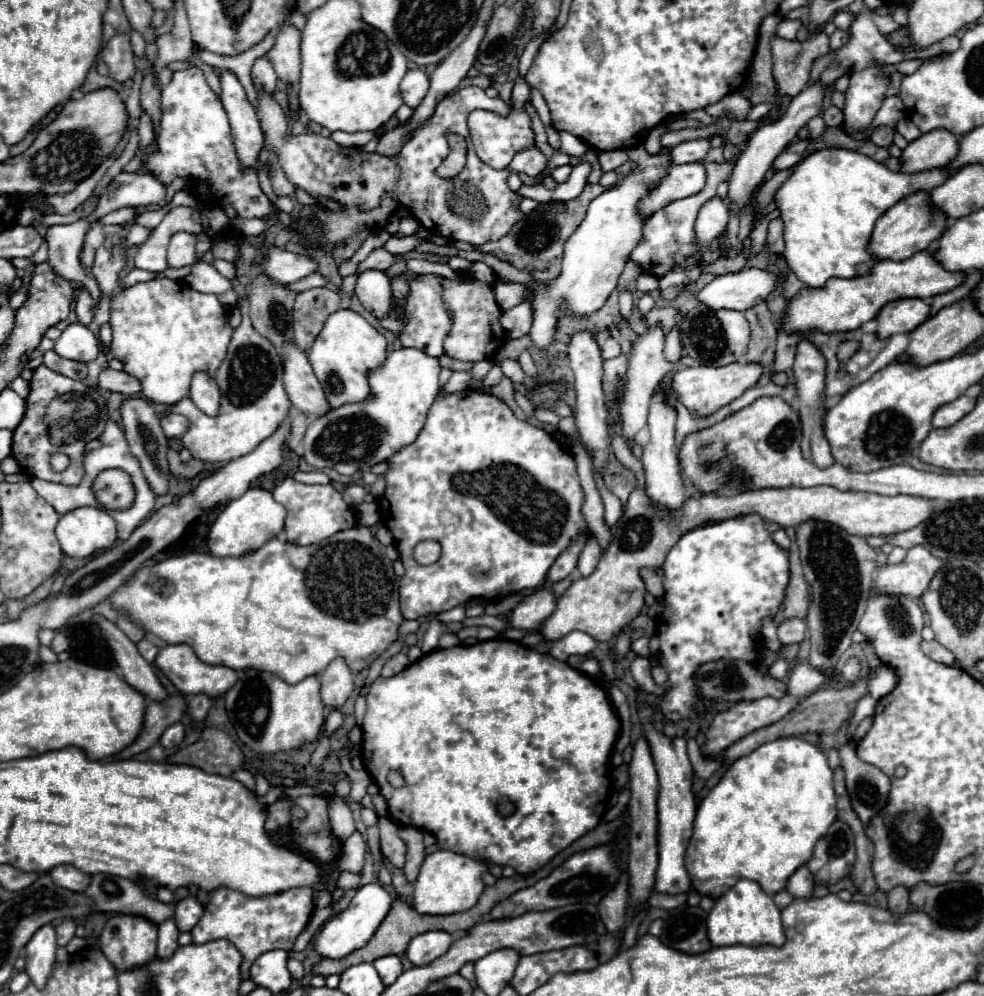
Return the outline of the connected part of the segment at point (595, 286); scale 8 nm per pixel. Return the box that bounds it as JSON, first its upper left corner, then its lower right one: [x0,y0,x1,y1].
[528,145,670,351]

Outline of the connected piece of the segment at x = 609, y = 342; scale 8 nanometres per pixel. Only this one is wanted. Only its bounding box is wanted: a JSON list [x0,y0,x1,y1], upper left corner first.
[602,339,622,359]

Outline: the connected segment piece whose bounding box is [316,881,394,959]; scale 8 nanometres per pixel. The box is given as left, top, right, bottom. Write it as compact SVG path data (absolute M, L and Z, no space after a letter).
M376 881L358 887L358 891L352 897L350 905L342 913L334 915L330 921L324 923L324 927L322 927L322 931L320 931L318 939L316 939L316 951L322 957L340 959L340 957L346 957L352 951L364 947L370 941L370 937L374 935L374 931L378 929L378 925L388 915L392 903L394 903L394 897L380 883L376 883Z

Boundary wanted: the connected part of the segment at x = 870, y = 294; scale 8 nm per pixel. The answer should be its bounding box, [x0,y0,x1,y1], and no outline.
[784,251,966,333]

